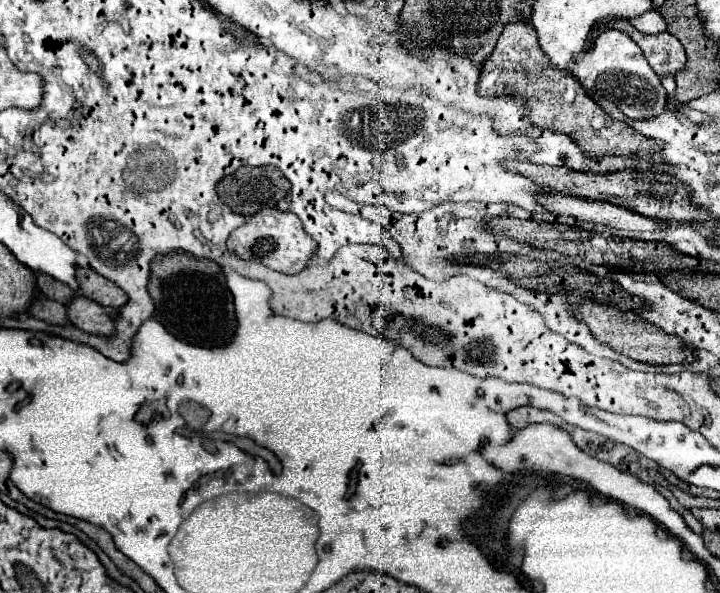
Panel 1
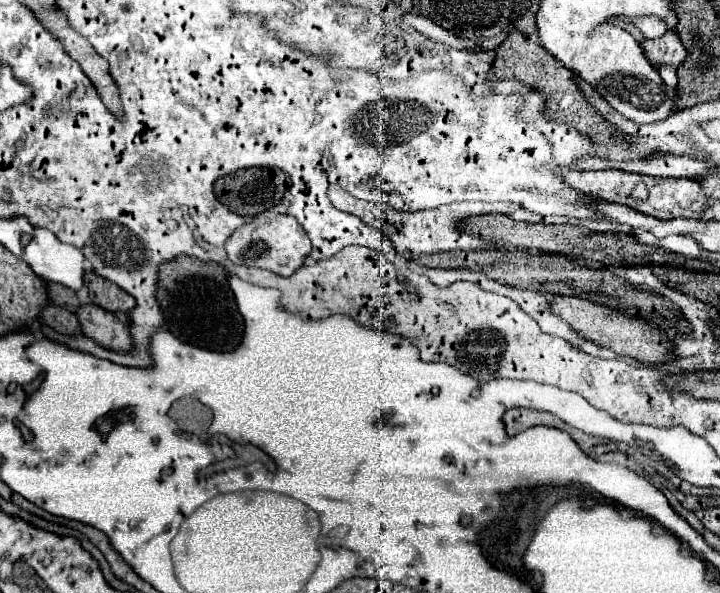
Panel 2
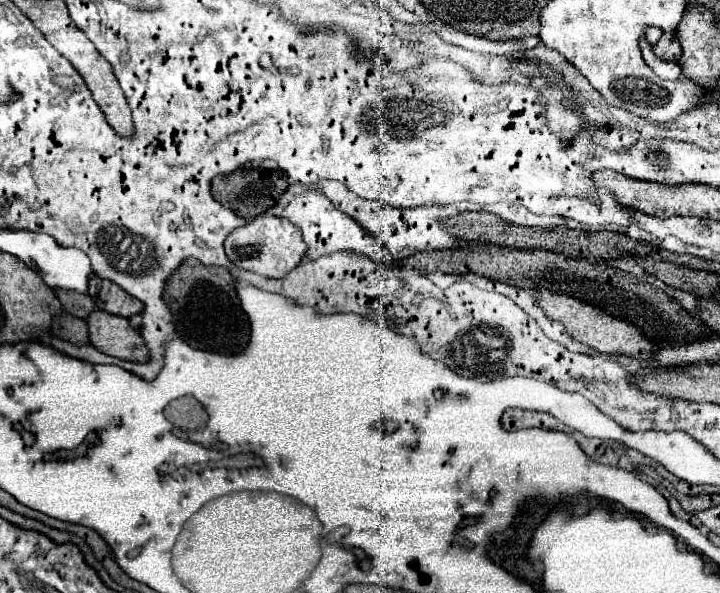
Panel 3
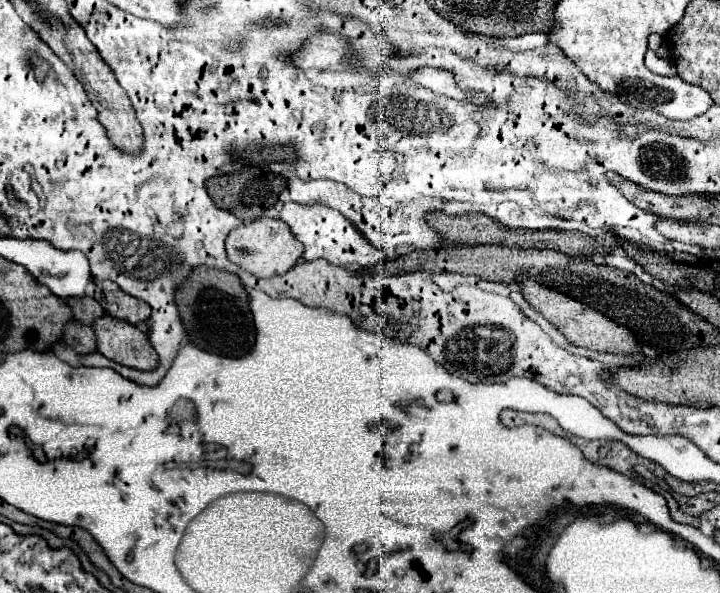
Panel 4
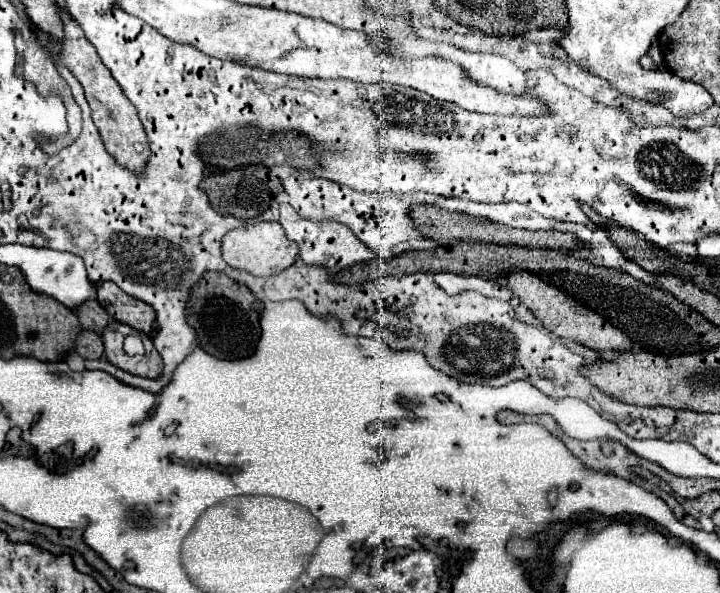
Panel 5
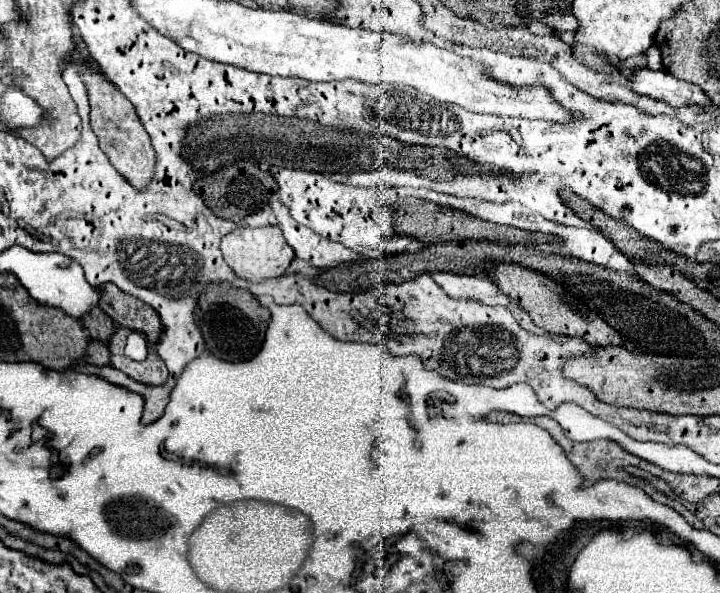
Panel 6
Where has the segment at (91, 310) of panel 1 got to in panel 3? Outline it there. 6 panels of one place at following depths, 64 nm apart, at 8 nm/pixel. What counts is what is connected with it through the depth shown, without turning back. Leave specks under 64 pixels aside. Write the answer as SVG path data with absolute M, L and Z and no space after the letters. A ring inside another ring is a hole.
M94 310L88 318L88 334L90 344L104 354L118 356L122 360L146 362L148 350L136 326L128 322L128 318L114 316L102 310Z

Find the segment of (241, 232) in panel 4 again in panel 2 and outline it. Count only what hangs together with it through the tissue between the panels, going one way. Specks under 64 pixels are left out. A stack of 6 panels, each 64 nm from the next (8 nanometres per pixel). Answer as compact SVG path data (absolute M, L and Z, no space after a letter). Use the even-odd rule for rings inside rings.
M266 210L252 218L248 224L244 224L242 228L238 228L226 240L226 252L234 264L258 266L280 276L292 276L304 264L306 256L312 252L312 244L304 228L298 224L298 220L294 220L288 214Z

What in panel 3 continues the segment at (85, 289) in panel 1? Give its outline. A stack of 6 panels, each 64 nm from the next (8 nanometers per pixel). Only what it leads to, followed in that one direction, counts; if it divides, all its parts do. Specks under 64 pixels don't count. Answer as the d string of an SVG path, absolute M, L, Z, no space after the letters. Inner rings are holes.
M92 276L88 280L88 292L90 298L94 300L94 304L98 304L98 308L102 308L104 312L116 314L116 316L134 316L142 312L142 302L136 300L134 296L130 296L128 292L124 292L120 286L116 286L110 280Z

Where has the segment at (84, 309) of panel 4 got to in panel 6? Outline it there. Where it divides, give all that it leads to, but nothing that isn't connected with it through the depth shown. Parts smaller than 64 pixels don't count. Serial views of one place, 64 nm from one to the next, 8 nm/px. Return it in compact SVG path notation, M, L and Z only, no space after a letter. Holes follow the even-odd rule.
M98 306L90 308L90 312L86 316L82 316L82 324L88 330L90 338L96 338L96 340L102 340L102 342L108 342L108 338L116 330L110 316L106 316Z

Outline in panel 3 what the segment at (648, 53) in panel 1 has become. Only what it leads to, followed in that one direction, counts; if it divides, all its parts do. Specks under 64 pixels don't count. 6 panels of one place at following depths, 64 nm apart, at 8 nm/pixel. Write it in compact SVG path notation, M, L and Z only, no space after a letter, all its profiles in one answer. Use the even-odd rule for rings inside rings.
M664 32L662 38L652 46L652 52L662 58L662 60L670 60L670 62L678 62L682 56L682 46L678 44L678 38L672 32Z

